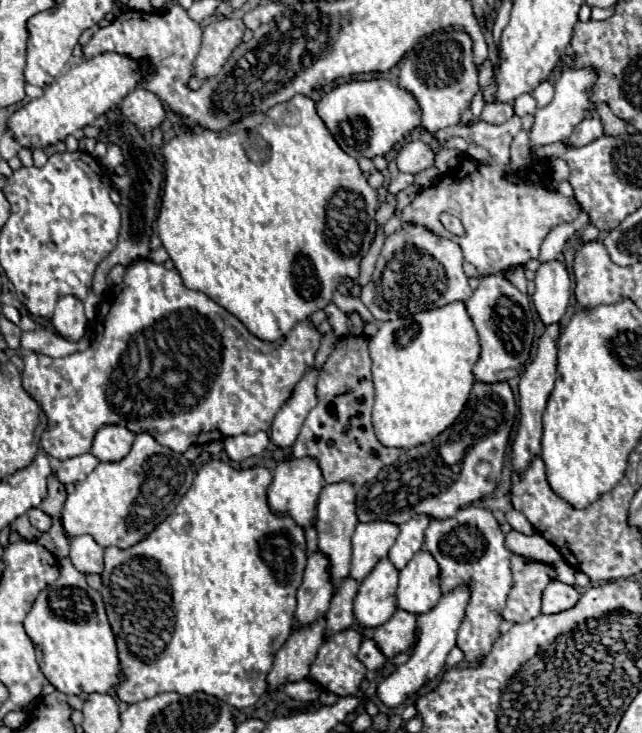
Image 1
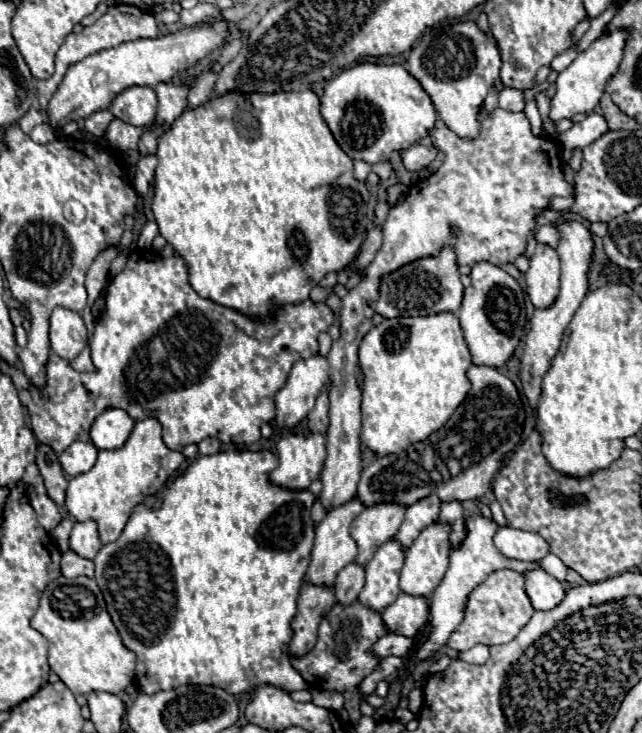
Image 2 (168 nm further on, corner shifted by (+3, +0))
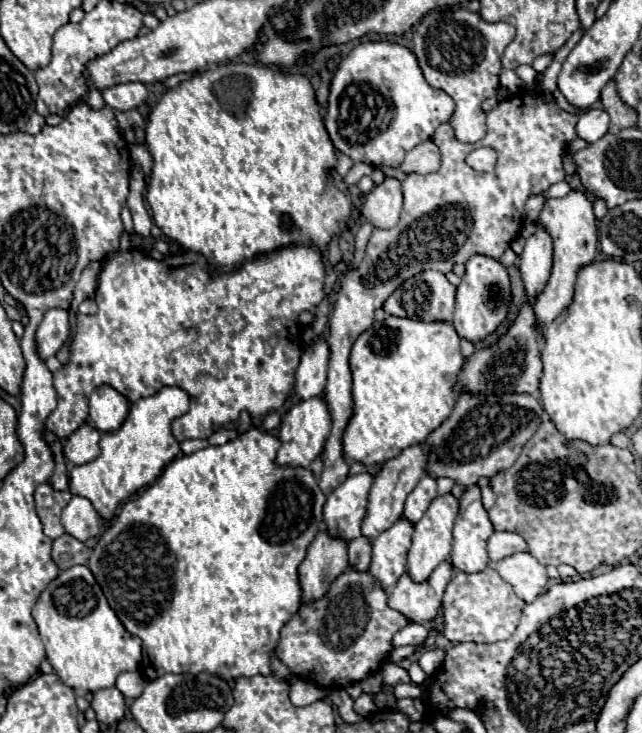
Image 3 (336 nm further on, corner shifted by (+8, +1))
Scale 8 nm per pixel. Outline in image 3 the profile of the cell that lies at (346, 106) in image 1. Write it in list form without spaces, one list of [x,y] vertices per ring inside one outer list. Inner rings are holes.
[[[366,41],[354,47],[346,59],[340,61],[332,85],[330,85],[330,97],[328,107],[324,115],[324,125],[328,129],[328,135],[334,143],[334,147],[348,155],[352,161],[362,161],[370,165],[386,165],[386,167],[400,167],[404,161],[404,155],[430,139],[438,125],[448,123],[454,111],[454,103],[450,95],[444,95],[444,91],[434,89],[426,83],[424,73],[420,71],[416,55],[392,41]]]

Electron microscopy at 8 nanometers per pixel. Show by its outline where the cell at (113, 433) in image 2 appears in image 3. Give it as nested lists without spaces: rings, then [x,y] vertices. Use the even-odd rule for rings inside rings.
[[[100,385],[90,395],[90,421],[100,431],[116,431],[130,411],[130,401],[110,385]]]

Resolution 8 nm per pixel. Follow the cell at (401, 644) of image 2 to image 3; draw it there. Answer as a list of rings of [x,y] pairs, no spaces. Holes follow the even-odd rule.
[[[410,623],[408,627],[400,629],[394,635],[394,647],[400,647],[400,645],[420,645],[426,639],[426,633],[428,633],[426,625]]]

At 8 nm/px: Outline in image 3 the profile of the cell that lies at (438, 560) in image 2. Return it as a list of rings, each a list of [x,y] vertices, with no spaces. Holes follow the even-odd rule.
[[[452,493],[438,495],[426,509],[424,517],[414,525],[412,547],[408,551],[408,575],[416,583],[426,581],[428,575],[434,571],[434,567],[440,565],[444,559],[448,559],[452,551],[452,527],[454,527],[456,515],[458,515],[458,499]]]

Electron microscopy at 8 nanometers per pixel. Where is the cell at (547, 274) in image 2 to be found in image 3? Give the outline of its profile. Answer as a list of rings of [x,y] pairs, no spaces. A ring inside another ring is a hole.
[[[536,223],[536,233],[526,239],[524,251],[520,255],[520,271],[526,293],[538,295],[550,279],[552,271],[552,237]]]

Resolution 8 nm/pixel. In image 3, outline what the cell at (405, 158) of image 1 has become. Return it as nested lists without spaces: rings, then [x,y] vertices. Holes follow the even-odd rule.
[[[424,141],[416,145],[412,151],[408,151],[406,159],[402,161],[400,169],[404,173],[434,173],[440,169],[440,151],[432,141]]]

